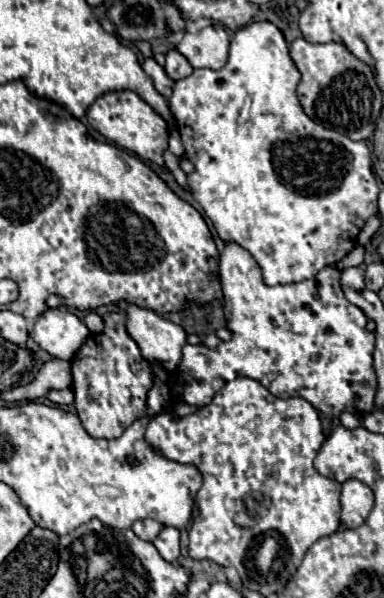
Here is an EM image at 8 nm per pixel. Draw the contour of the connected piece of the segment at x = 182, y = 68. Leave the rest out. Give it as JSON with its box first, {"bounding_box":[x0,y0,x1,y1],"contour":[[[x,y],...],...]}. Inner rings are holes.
{"bounding_box":[164,49,192,81],"contour":[[[170,49],[166,53],[166,65],[164,65],[164,69],[166,69],[168,77],[174,79],[174,81],[180,81],[180,79],[184,79],[184,77],[188,77],[192,73],[192,65],[176,49]]]}

